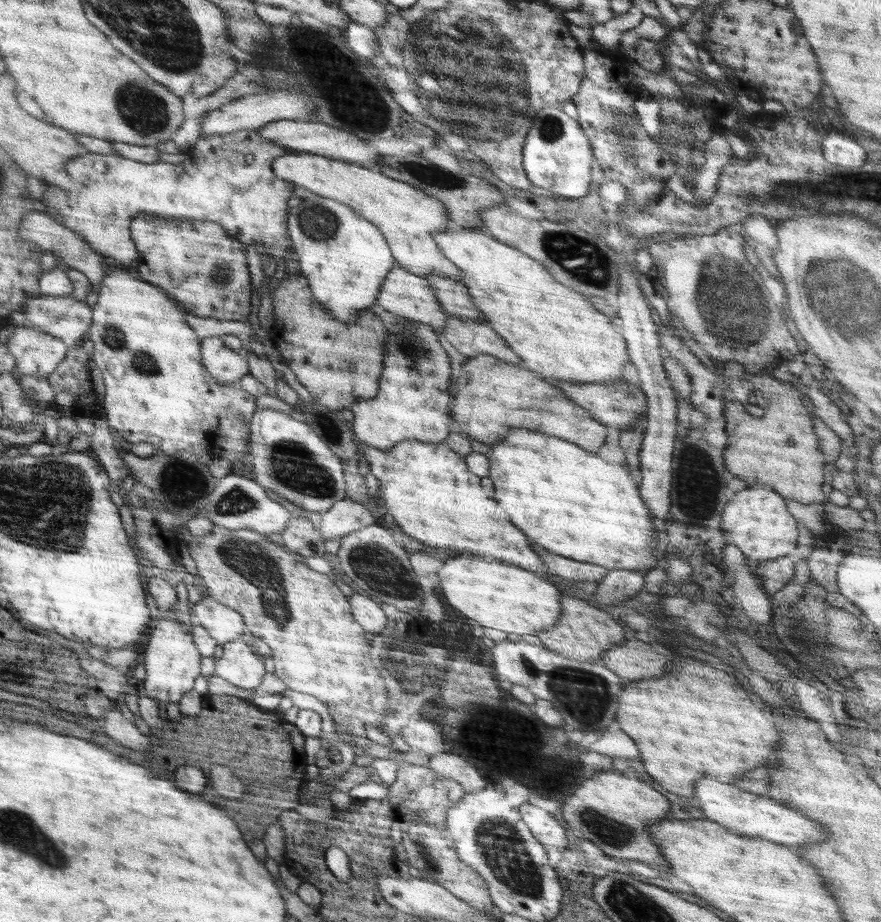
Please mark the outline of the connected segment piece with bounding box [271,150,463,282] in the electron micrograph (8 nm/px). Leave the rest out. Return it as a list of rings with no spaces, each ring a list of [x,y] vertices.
[[[296,150],[293,153],[284,154],[284,156],[275,158],[272,161],[271,167],[272,172],[278,178],[281,178],[281,180],[288,180],[288,183],[303,187],[316,195],[347,204],[354,212],[357,212],[360,216],[375,224],[384,235],[397,266],[405,268],[408,272],[413,272],[417,275],[426,276],[436,273],[441,277],[448,277],[458,282],[461,279],[463,275],[461,274],[461,270],[442,254],[439,246],[431,237],[432,233],[439,233],[447,229],[446,222],[448,222],[449,216],[445,209],[445,204],[442,204],[439,200],[424,194],[424,192],[411,185],[400,182],[400,180],[393,180],[378,170],[356,163],[349,163],[342,159],[333,159],[330,156],[302,153]]]

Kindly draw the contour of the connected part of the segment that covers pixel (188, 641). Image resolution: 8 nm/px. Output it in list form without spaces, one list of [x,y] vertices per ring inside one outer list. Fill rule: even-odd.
[[[176,607],[165,609],[162,619],[151,626],[152,637],[141,657],[146,671],[145,679],[140,685],[142,694],[154,699],[164,713],[168,704],[176,705],[184,693],[193,689],[194,679],[201,674],[202,657],[191,635],[192,626],[185,630],[181,624],[182,616],[183,613]]]

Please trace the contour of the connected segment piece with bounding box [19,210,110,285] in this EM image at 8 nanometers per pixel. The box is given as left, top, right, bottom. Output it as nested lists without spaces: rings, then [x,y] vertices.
[[[33,210],[26,215],[19,224],[19,237],[37,244],[45,252],[52,252],[58,263],[64,263],[71,269],[83,272],[94,285],[99,284],[104,273],[108,270],[106,266],[110,263],[110,258],[104,257],[94,250],[79,234],[56,222],[46,212]]]

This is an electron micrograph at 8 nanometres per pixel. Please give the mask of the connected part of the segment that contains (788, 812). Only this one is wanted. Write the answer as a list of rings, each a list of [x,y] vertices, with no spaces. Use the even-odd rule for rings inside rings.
[[[708,776],[696,780],[690,800],[693,805],[699,807],[707,820],[717,822],[720,826],[737,832],[737,834],[759,836],[788,846],[804,844],[804,842],[820,842],[820,840],[826,840],[826,836],[828,836],[826,830],[820,828],[820,824],[812,822],[810,818],[796,812],[794,808],[776,804],[774,800],[768,800],[768,796],[756,796],[756,794],[744,792],[736,786],[716,782],[714,778],[708,778]]]

